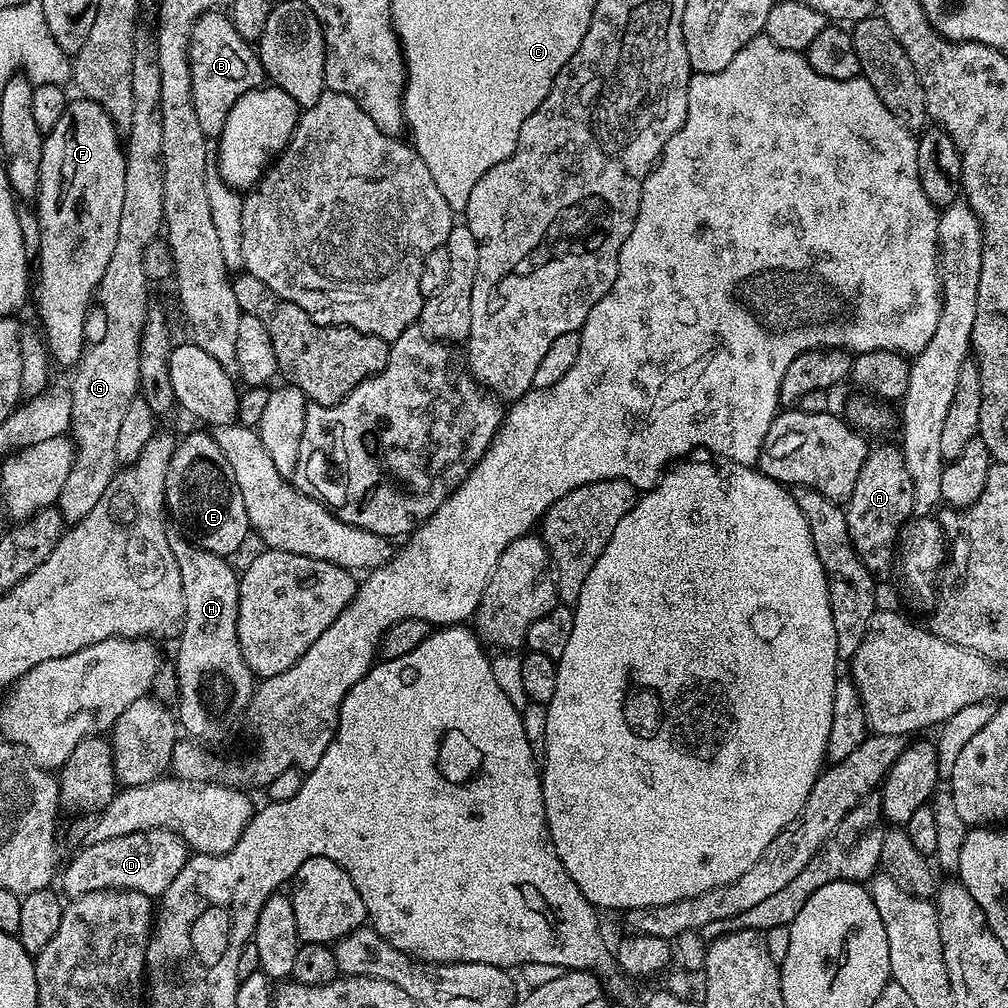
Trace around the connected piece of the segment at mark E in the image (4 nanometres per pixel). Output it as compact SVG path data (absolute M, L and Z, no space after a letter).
M207 431L192 432L177 443L166 470L164 503L169 517L190 537L193 544L225 558L232 555L250 536L242 494L231 473L225 455Z

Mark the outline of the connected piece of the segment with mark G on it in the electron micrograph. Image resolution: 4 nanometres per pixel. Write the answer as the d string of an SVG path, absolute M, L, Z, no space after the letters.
M137 43L132 71L134 115L126 129L126 190L122 197L122 218L118 221L118 239L106 265L106 274L98 289L98 304L104 307L104 333L97 344L89 343L71 373L70 391L73 398L71 439L75 443L73 468L67 475L58 501L60 515L65 521L86 518L106 486L118 471L116 446L118 430L126 406L138 395L139 344L144 320L150 309L148 303L148 268L144 265L144 251L152 239L162 232L163 218L163 152L162 152L162 74L158 74L155 43Z

